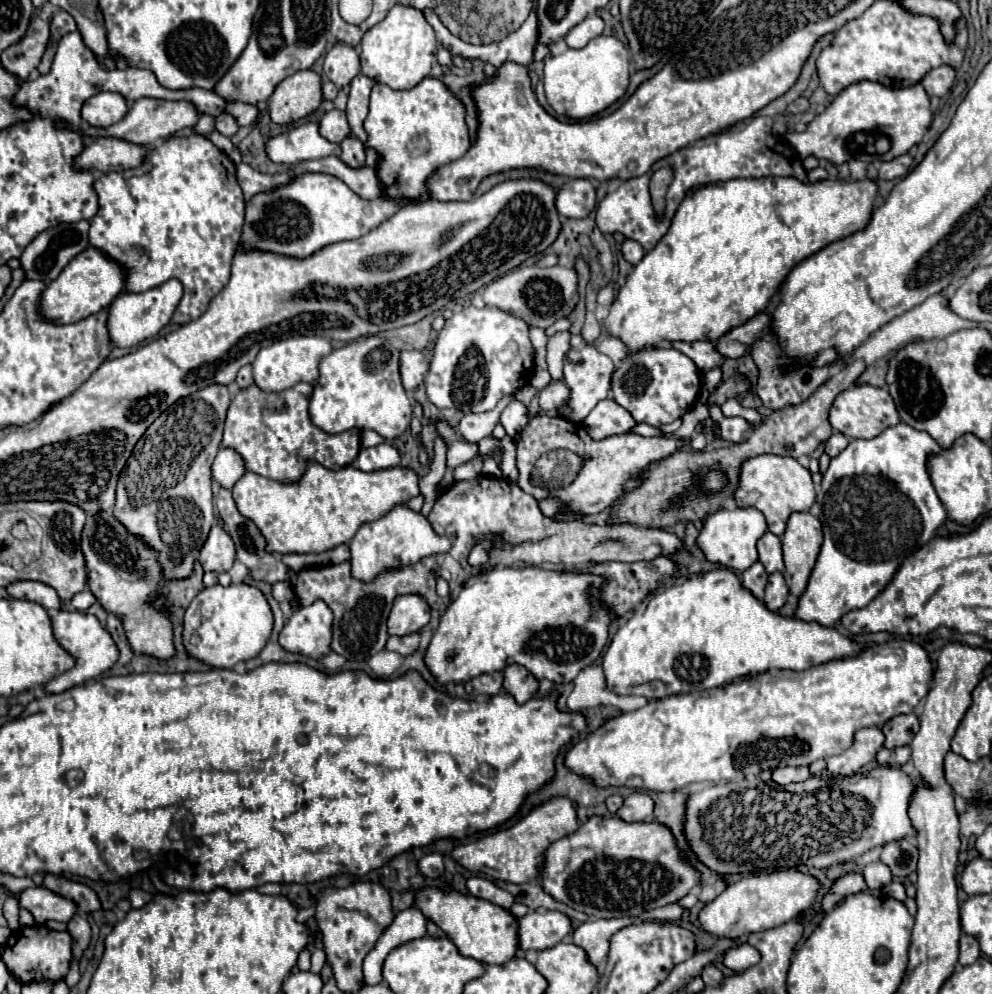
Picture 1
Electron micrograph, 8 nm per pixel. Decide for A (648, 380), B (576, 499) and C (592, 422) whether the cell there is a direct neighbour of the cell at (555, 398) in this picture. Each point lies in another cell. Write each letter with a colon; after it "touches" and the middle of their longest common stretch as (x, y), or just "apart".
A: apart
B: touches (550, 413)
C: apart

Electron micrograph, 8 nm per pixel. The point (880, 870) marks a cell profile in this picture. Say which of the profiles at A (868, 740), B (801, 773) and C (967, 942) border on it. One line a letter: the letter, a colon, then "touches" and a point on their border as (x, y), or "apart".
A: apart
B: apart
C: apart

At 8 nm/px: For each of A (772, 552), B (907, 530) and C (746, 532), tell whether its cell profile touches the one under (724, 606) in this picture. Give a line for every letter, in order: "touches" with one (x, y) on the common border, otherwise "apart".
A: apart
B: touches (814, 621)
C: touches (729, 568)

